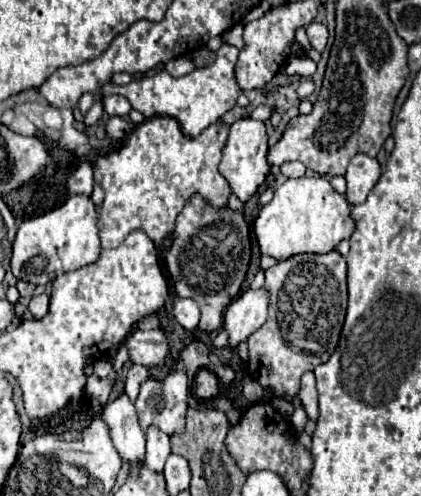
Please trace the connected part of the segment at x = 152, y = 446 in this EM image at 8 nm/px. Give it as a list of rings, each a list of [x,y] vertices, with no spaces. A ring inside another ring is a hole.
[[[148,426],[144,430],[144,436],[146,436],[144,464],[154,472],[162,472],[164,462],[170,454],[170,438],[162,430],[158,430],[156,426]]]

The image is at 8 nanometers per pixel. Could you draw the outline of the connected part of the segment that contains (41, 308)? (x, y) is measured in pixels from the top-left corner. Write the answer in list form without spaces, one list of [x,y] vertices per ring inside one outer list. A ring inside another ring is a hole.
[[[38,294],[38,296],[32,296],[30,304],[28,304],[28,310],[32,312],[32,316],[36,320],[44,318],[46,312],[48,312],[48,294]]]

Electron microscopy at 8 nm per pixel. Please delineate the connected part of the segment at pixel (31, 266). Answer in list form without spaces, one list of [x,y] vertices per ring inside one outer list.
[[[72,194],[60,208],[38,218],[24,220],[18,228],[10,270],[18,280],[32,284],[48,284],[56,274],[72,272],[82,266],[94,264],[100,258],[100,230],[98,212],[90,196]]]

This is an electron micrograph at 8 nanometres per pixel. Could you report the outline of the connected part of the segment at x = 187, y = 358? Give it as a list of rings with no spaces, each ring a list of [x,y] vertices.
[[[194,340],[192,344],[188,344],[184,350],[182,350],[182,362],[186,366],[186,374],[188,374],[188,380],[190,384],[194,382],[194,376],[200,368],[212,368],[212,360],[210,360],[210,348],[200,342],[200,340]]]

